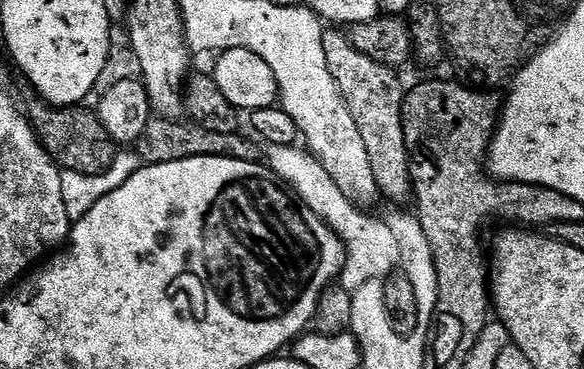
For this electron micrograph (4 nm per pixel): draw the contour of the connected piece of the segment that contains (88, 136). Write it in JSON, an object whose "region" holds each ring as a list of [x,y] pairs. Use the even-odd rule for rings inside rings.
{"region":[[[34,99],[28,108],[30,124],[38,134],[39,141],[46,149],[46,154],[54,160],[54,164],[63,170],[82,173],[100,173],[110,164],[116,152],[115,142],[109,140],[102,124],[93,112],[86,107],[59,107],[41,99]]]}

